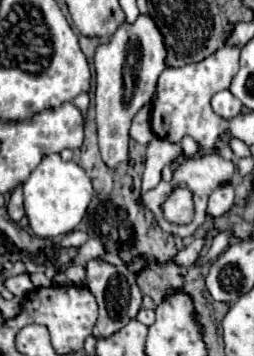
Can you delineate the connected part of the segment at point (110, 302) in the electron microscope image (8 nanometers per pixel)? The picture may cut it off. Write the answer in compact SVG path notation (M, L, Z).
M90 260L86 282L88 282L88 288L92 290L92 294L96 296L98 306L100 306L100 316L94 326L94 338L98 338L98 340L110 338L114 332L120 332L130 320L136 318L144 296L136 284L134 274L126 266L112 266L106 262Z

